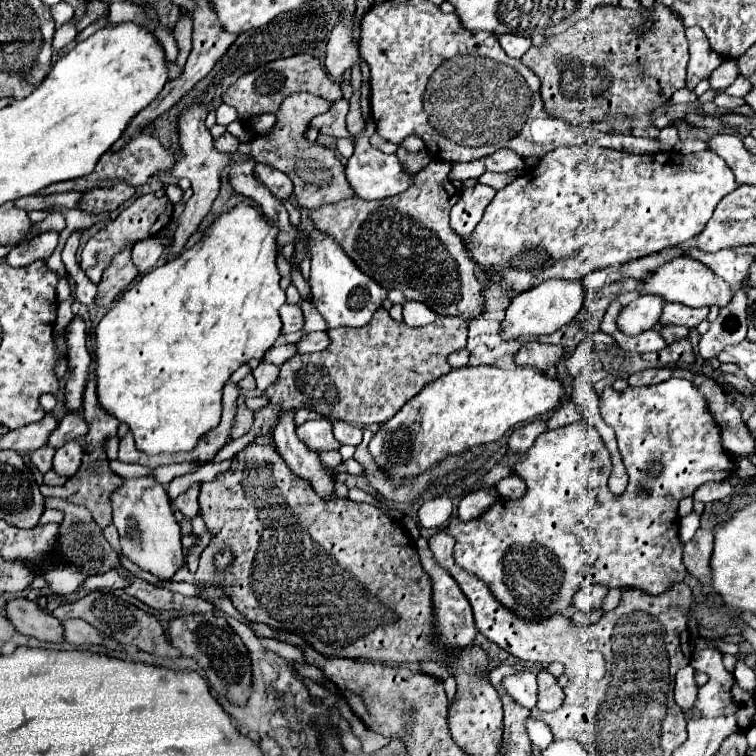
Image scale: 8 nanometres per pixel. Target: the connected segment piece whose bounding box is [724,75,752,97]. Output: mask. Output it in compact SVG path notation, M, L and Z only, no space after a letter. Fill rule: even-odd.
M738 75L736 81L734 81L734 83L732 83L724 93L726 93L726 95L732 95L732 97L744 97L744 95L750 91L750 87L752 87L750 81L744 79L742 75Z

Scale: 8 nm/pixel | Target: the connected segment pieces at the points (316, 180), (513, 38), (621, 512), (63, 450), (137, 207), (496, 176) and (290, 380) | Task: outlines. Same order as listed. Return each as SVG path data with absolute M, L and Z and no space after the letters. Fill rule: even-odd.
M294 93L286 97L276 113L278 125L268 135L258 135L256 139L242 143L240 153L248 153L254 157L254 161L262 161L272 165L274 169L286 173L294 183L294 193L298 197L298 205L304 209L316 209L320 205L344 201L346 197L352 197L352 187L348 185L348 179L344 179L344 165L338 161L338 157L316 143L308 143L304 139L304 131L308 127L308 121L312 117L326 113L332 107L330 101L310 95L310 93Z
M500 35L498 41L500 41L502 49L506 51L506 55L516 57L516 59L520 59L532 47L532 41L522 35Z
M670 379L658 385L648 385L648 387L628 387L626 391L618 393L612 387L606 387L604 393L600 395L600 415L606 421L608 427L614 429L616 439L618 439L618 449L622 453L626 471L628 471L628 487L622 495L614 495L608 489L608 477L612 470L612 463L608 449L604 447L602 437L598 435L598 431L594 427L590 427L586 421L576 421L572 425L554 429L554 431L546 431L542 433L532 449L528 449L528 453L522 455L514 455L514 453L506 453L498 465L508 465L512 469L514 475L518 475L524 483L526 483L526 493L520 499L504 499L498 497L494 501L492 507L488 507L478 519L462 523L456 517L450 519L450 523L442 529L444 533L452 533L452 537L456 537L456 549L454 549L454 561L468 573L480 577L484 583L488 583L488 589L492 589L492 595L496 597L496 601L500 601L506 609L512 609L512 613L516 613L518 617L526 619L526 621L540 621L544 617L552 617L552 615L560 615L564 613L570 605L572 605L572 597L576 593L576 589L582 589L584 585L594 585L594 583L604 583L608 587L642 587L648 593L660 595L666 589L672 587L672 583L682 581L686 575L686 567L682 563L682 543L678 541L678 501L684 497L692 497L694 491L708 483L708 481L724 481L732 475L732 457L724 451L722 443L720 443L720 431L716 427L716 423L712 421L712 415L706 409L706 401L700 395L700 389L696 389L696 385L692 385L686 379ZM660 465L660 471L654 473L654 467ZM638 487L644 487L646 491L642 495L638 495Z
M68 441L68 445L62 445L56 455L54 455L54 469L58 475L64 477L72 477L82 461L82 447L78 445L78 441Z
M150 193L150 195L142 195L142 197L138 197L130 207L126 207L126 209L118 215L118 219L110 221L102 231L98 231L98 233L86 243L86 247L84 247L84 251L82 251L80 267L82 267L82 271L86 273L86 277L88 277L92 283L98 285L100 279L102 279L104 269L108 269L108 265L112 263L112 257L114 257L116 253L120 253L120 249L124 249L124 245L128 245L128 241L138 243L138 241L148 239L148 237L152 235L152 227L154 227L156 219L160 217L162 207L164 207L164 201L162 201L162 199L156 201L156 197L154 197L152 193Z
M523 170L503 173L486 172L478 178L478 182L494 187L494 189L498 191L504 188L507 184L511 183L519 175L522 175L522 173L524 173Z
M380 307L368 325L364 325L360 329L352 329L352 327L330 329L328 337L330 337L330 345L324 351L294 355L288 361L284 361L284 365L280 367L278 379L272 385L268 385L268 389L262 395L272 405L278 405L282 409L306 407L306 409L318 411L326 417L342 419L342 421L366 427L366 425L388 421L402 409L402 405L408 399L412 399L416 393L420 393L426 383L436 381L438 377L442 377L450 371L446 357L452 351L458 351L466 345L468 323L462 317L442 317L420 329L408 329L408 325L396 323L388 315L388 311Z

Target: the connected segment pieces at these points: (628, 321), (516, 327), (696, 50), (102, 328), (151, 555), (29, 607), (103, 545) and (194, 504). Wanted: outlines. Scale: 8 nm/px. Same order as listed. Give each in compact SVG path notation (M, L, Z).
M638 295L638 299L622 309L618 317L618 327L626 335L638 335L646 329L652 329L654 325L658 325L664 305L666 301L660 295Z
M548 279L532 289L526 289L524 293L518 293L510 307L506 309L506 317L502 321L502 335L522 337L522 335L542 335L542 333L554 333L556 329L568 325L582 309L584 305L584 285L582 281L558 281Z
M696 27L686 29L686 39L688 39L688 47L690 47L686 87L694 89L702 79L710 77L710 73L724 61L724 57L720 57L716 51L710 49L708 39Z
M238 203L236 207L232 207L230 211L218 215L214 219L212 225L208 225L204 229L202 239L190 247L188 251L184 251L180 257L166 261L164 265L152 269L150 273L146 273L144 277L140 277L128 291L122 293L122 297L112 305L112 309L104 315L104 319L100 321L100 325L96 327L96 361L94 361L94 371L96 371L96 381L98 381L98 399L100 405L112 413L118 421L128 423L128 427L134 433L136 439L136 447L146 451L148 455L156 455L162 451L168 453L176 453L176 451L190 451L194 449L196 441L208 433L212 427L218 425L220 415L222 415L222 407L220 407L220 399L222 399L222 385L228 381L228 377L246 361L250 359L262 359L264 351L272 347L272 343L278 339L280 335L280 317L278 317L278 309L284 305L286 295L280 289L280 273L276 267L276 235L278 235L278 225L264 219L262 213L256 207L250 207L246 203Z
M146 475L138 479L124 479L124 485L112 493L112 523L120 533L122 553L146 569L148 573L156 575L160 581L166 581L174 575L178 567L184 563L182 543L180 543L180 525L172 515L170 499L162 483L156 477Z
M16 597L6 603L6 619L14 625L14 629L22 635L32 635L40 641L52 641L58 643L62 641L62 625L60 621L42 611L36 601Z
M53 497L45 499L45 508L64 511L58 539L64 559L84 565L86 573L102 573L102 553L114 551L104 539L102 529L92 521L88 509Z
M192 485L186 493L180 493L174 501L172 507L182 511L184 517L194 517L198 513L198 485Z

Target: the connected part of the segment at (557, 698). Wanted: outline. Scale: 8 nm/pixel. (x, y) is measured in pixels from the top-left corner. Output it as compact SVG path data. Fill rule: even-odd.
M542 669L538 673L538 709L556 711L564 703L564 689L558 685L558 679Z

